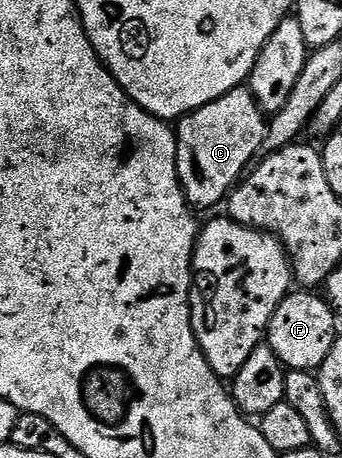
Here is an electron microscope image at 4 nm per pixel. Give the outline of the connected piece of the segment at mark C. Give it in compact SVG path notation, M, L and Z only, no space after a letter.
M246 87L228 91L189 117L181 118L176 125L178 178L188 204L198 211L221 206L259 156L267 128L267 114L259 109L258 100Z

